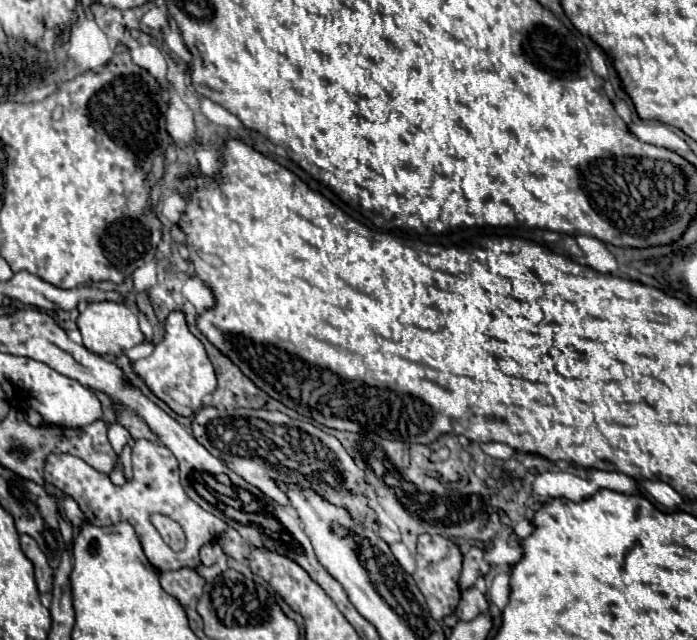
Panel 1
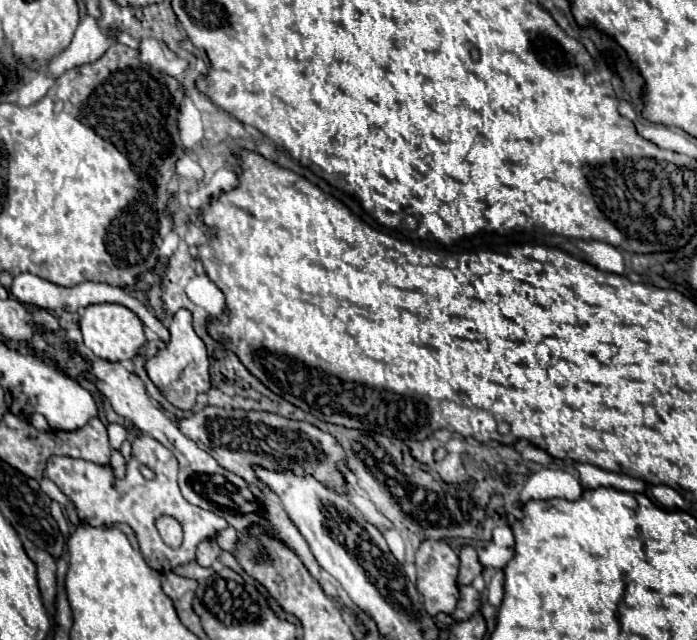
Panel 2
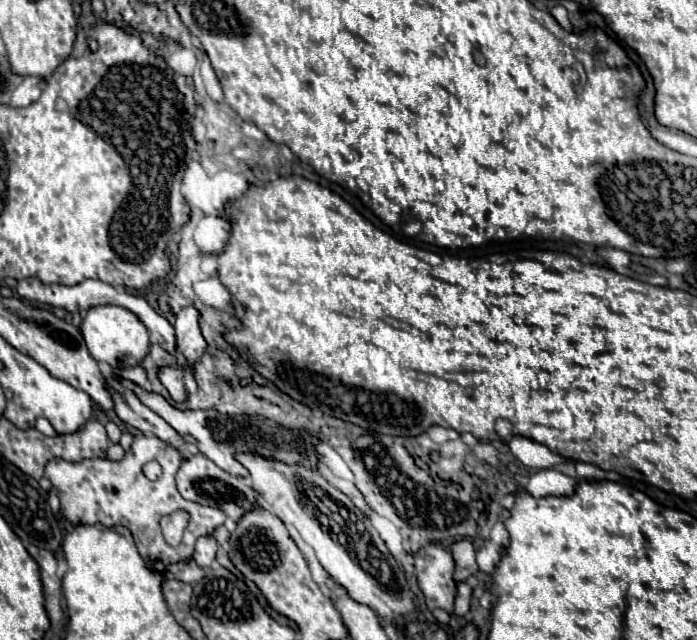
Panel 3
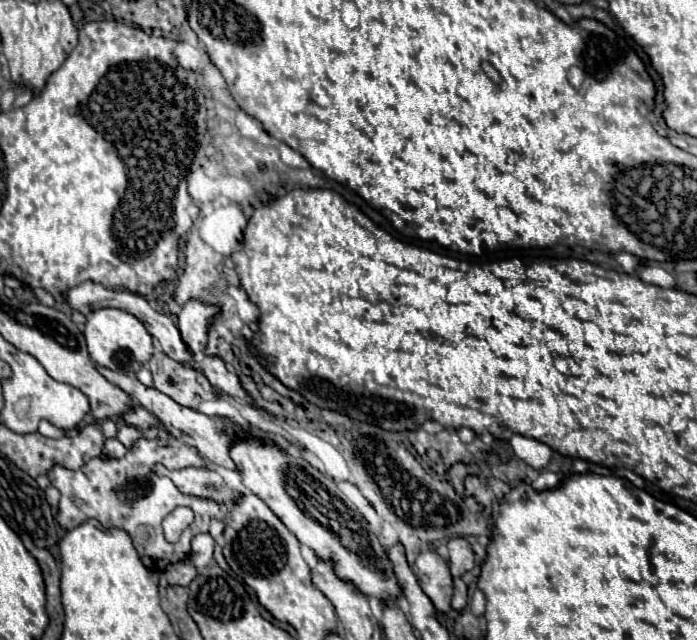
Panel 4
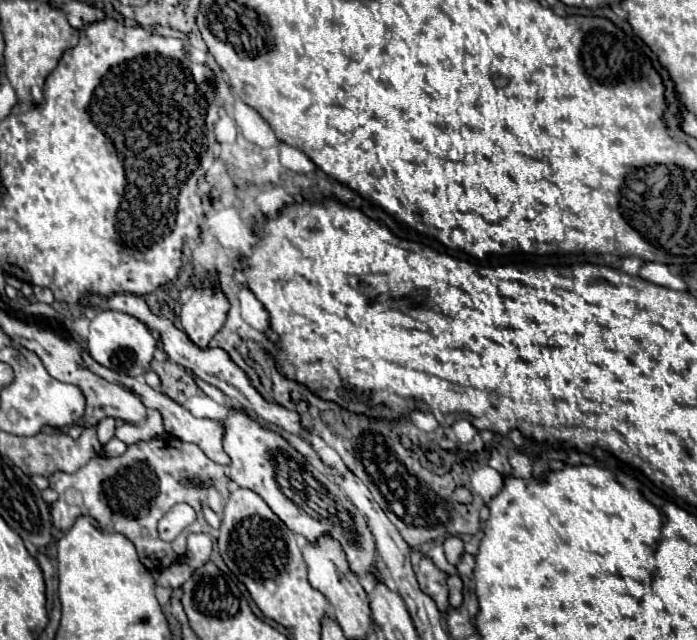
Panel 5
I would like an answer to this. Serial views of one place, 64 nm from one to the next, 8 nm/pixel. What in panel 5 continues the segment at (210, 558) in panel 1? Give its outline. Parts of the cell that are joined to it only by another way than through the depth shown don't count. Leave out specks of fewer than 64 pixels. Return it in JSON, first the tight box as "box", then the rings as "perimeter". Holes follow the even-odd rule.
{"box":[186,534,212,568],"perimeter":[[[192,534],[188,536],[188,550],[186,550],[186,562],[192,568],[200,568],[210,560],[212,554],[212,538],[210,534]]]}

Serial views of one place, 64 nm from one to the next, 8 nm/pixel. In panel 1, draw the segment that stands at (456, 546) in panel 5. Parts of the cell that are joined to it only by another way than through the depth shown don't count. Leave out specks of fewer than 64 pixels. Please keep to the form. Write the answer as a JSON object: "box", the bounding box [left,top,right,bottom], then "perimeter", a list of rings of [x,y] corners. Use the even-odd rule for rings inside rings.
{"box":[460,546,490,590],"perimeter":[[[472,546],[464,554],[464,568],[462,568],[462,576],[460,576],[460,588],[462,590],[472,588],[480,576],[488,574],[488,570],[490,570],[490,564],[484,560],[484,552],[478,546]]]}

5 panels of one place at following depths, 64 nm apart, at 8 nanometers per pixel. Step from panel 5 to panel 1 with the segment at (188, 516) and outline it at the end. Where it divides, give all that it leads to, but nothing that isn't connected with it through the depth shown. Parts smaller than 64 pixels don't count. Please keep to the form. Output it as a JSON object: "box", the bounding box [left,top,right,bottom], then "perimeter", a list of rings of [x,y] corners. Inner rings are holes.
{"box":[152,514,186,550],"perimeter":[[[152,514],[152,524],[156,526],[156,530],[160,532],[162,540],[172,548],[172,550],[182,550],[186,540],[184,540],[184,532],[182,528],[168,516],[164,514]]]}

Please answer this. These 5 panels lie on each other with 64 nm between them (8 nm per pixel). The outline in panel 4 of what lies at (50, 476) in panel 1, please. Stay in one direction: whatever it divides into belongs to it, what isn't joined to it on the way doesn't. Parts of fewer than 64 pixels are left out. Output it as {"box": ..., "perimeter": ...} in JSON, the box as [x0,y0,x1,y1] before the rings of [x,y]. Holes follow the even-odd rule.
{"box":[48,436,228,572],"perimeter":[[[160,436],[160,438],[140,438],[134,442],[134,446],[126,452],[124,458],[112,460],[112,458],[92,458],[82,468],[70,470],[66,466],[54,464],[48,470],[48,478],[52,486],[60,490],[60,504],[58,504],[58,522],[72,530],[78,524],[84,524],[86,520],[94,518],[104,528],[122,528],[130,534],[134,548],[138,550],[144,566],[152,572],[160,572],[174,562],[180,562],[188,558],[190,554],[190,542],[196,534],[210,530],[210,520],[226,520],[228,508],[224,504],[212,504],[210,500],[200,500],[196,496],[184,496],[178,492],[174,482],[170,478],[160,478],[152,472],[152,464],[160,462],[168,470],[178,470],[184,466],[196,466],[202,458],[194,448],[188,448],[180,444],[172,436]],[[176,506],[188,506],[194,512],[194,522],[190,528],[184,530],[182,540],[176,544],[170,544],[162,538],[160,522],[166,514],[170,514]]]}

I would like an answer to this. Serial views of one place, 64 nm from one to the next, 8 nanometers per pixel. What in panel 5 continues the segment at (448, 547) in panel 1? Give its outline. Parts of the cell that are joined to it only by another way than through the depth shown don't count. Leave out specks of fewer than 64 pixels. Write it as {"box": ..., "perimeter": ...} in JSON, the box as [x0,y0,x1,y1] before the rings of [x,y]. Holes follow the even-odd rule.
{"box":[416,556,450,614],"perimeter":[[[424,556],[418,564],[416,578],[420,582],[420,588],[436,602],[438,610],[444,614],[450,608],[450,604],[448,604],[448,584],[446,584],[448,574],[442,572],[440,568],[436,568],[432,558]]]}

